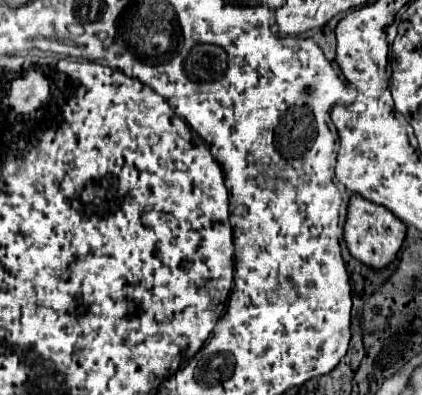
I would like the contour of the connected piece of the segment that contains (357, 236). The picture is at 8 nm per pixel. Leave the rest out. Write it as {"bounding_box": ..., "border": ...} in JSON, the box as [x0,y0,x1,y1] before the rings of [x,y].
{"bounding_box":[344,197,406,271],"border":[[[350,197],[350,207],[348,207],[348,221],[344,225],[344,241],[348,245],[350,255],[376,269],[382,271],[386,269],[394,259],[396,253],[404,241],[406,235],[406,225],[402,225],[402,221],[398,221],[388,209],[382,209],[370,201],[362,201],[362,197]]]}

